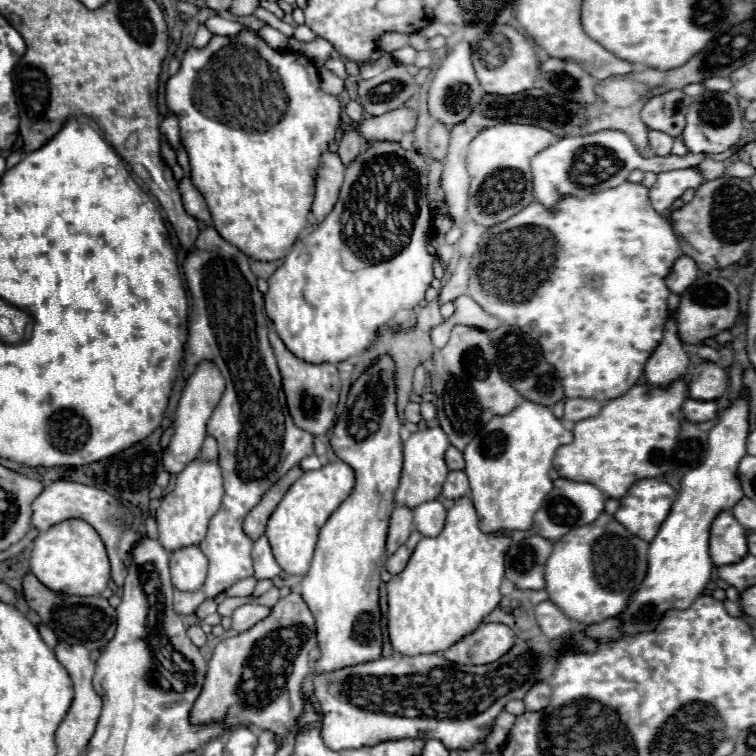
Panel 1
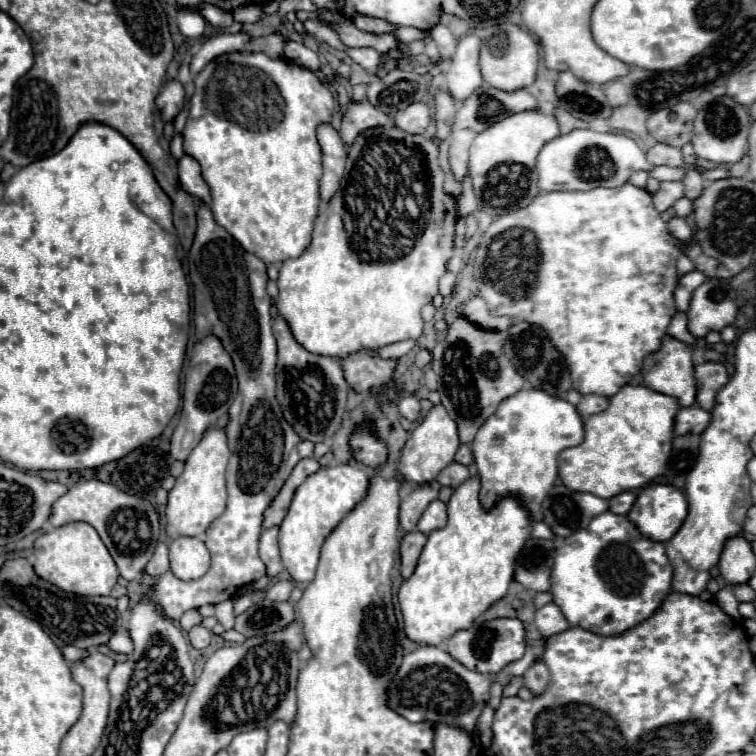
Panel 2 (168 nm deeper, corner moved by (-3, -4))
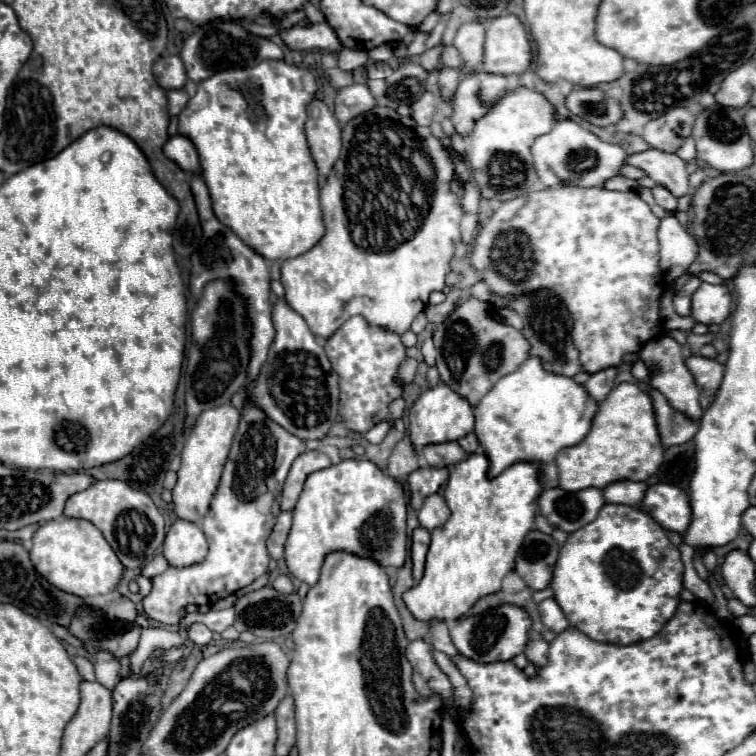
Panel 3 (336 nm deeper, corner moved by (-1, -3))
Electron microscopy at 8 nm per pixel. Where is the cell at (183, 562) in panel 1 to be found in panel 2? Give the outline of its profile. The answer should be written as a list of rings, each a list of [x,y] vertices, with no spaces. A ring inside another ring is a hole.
[[[179,537],[169,543],[169,561],[175,577],[199,579],[209,569],[209,551],[197,537]]]

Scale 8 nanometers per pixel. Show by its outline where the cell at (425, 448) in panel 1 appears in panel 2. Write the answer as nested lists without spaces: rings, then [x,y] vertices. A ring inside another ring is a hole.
[[[435,405],[429,411],[429,415],[425,417],[425,421],[411,433],[411,437],[407,439],[407,443],[403,447],[401,473],[403,473],[405,481],[415,483],[415,485],[435,483],[441,469],[445,469],[447,465],[453,463],[453,457],[455,457],[457,449],[459,449],[459,437],[457,437],[455,421],[451,421],[447,417],[447,411],[443,409],[443,405]]]

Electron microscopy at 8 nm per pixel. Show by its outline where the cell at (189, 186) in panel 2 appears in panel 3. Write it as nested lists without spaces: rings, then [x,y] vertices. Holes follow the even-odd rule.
[[[181,134],[169,136],[169,140],[163,146],[165,156],[169,156],[173,162],[177,162],[187,172],[201,172],[199,168],[199,154],[195,150],[195,144]]]

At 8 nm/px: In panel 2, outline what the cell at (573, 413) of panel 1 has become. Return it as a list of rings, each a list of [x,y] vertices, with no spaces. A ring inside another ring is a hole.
[[[583,395],[581,403],[577,405],[577,411],[579,411],[579,415],[589,417],[589,415],[601,413],[603,409],[607,409],[607,405],[609,405],[609,399],[607,399],[607,397],[599,397],[599,395]]]

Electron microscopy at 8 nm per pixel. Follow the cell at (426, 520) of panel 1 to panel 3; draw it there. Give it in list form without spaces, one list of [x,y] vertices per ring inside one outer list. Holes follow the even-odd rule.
[[[431,494],[431,496],[427,496],[427,498],[423,500],[423,506],[419,508],[417,518],[419,518],[419,524],[421,524],[423,528],[435,530],[435,528],[439,528],[441,524],[447,522],[449,514],[451,514],[451,510],[449,510],[449,506],[445,504],[443,496]]]

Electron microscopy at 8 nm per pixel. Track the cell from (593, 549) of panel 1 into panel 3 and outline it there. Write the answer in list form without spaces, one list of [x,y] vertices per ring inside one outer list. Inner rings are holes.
[[[605,504],[597,520],[569,534],[553,568],[551,588],[573,628],[597,642],[629,646],[653,638],[675,614],[683,590],[683,562],[679,548],[671,544],[665,530],[645,510],[637,506]]]

